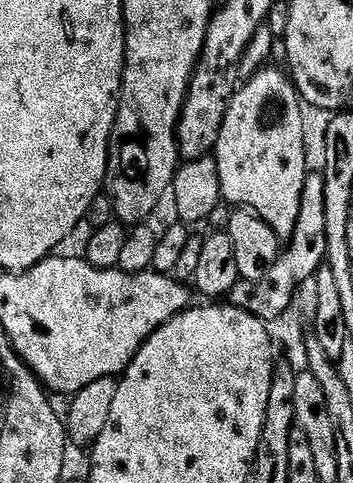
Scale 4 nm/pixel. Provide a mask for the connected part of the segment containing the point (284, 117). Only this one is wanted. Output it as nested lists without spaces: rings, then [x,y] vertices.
[[[266,65],[238,86],[223,117],[215,148],[222,200],[234,203],[234,208],[254,211],[283,241],[295,233],[307,174],[301,107],[303,100],[292,78],[276,66]]]

